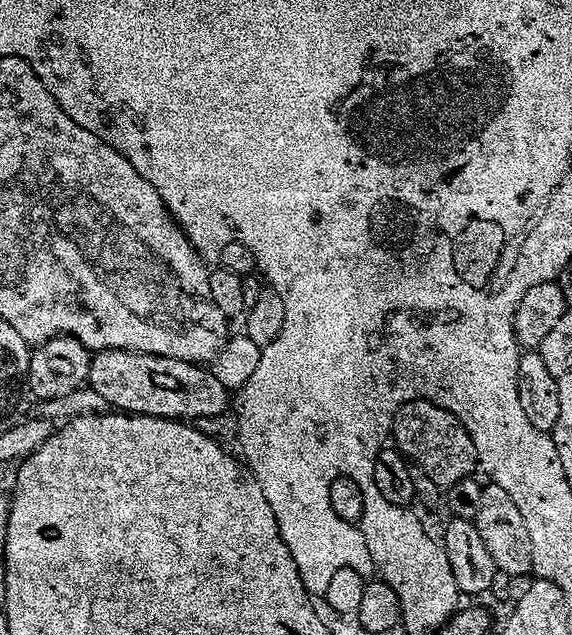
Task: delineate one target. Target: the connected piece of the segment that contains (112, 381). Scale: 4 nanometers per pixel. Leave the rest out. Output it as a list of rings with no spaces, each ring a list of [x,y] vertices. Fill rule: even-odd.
[[[100,351],[96,354],[92,361],[91,377],[89,382],[90,389],[96,391],[105,402],[108,408],[114,409],[119,413],[129,415],[148,415],[149,417],[157,417],[158,419],[173,419],[176,421],[199,421],[195,419],[215,419],[218,415],[223,415],[227,411],[227,399],[229,392],[225,389],[225,385],[221,385],[221,381],[217,381],[214,370],[204,369],[198,363],[186,363],[185,361],[173,361],[169,357],[157,357],[156,355],[140,355],[138,351]]]

